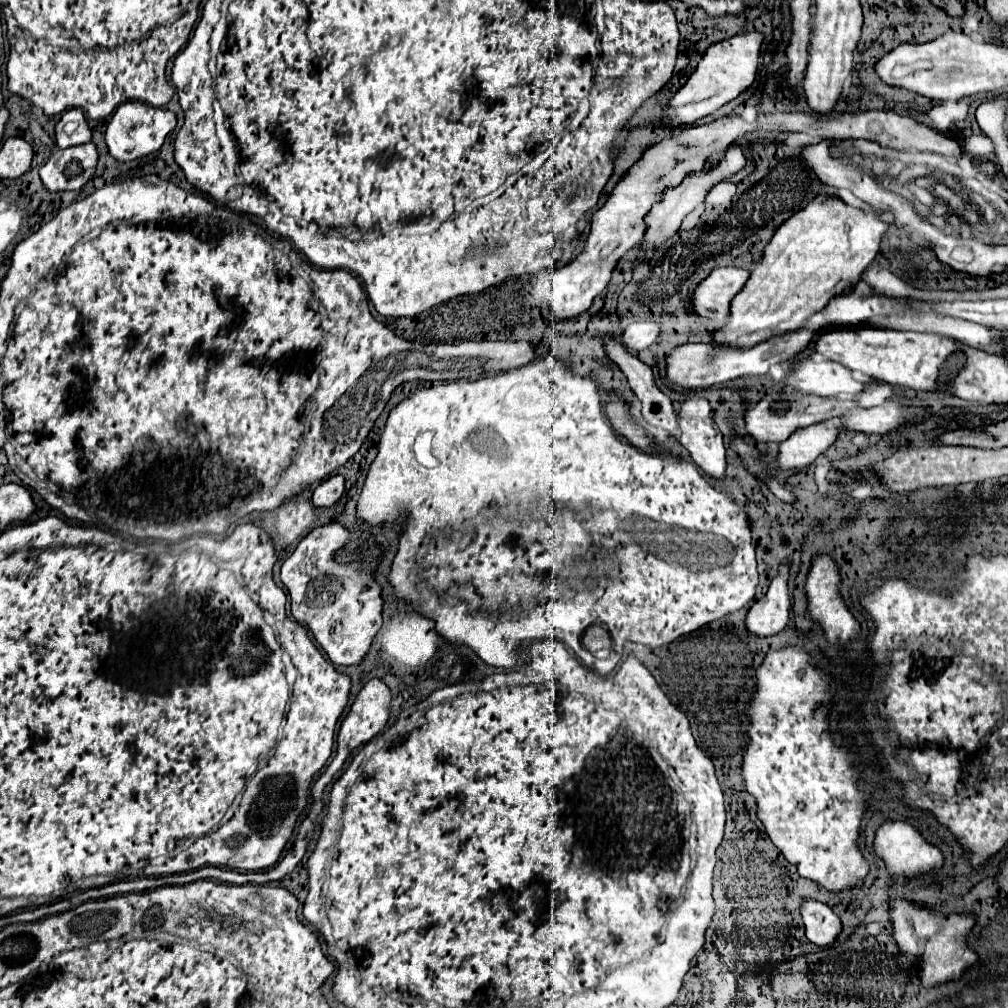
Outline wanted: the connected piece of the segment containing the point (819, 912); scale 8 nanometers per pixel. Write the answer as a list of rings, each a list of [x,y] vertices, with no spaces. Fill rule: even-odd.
[[[807,900],[801,906],[801,916],[805,922],[805,936],[815,946],[829,946],[841,932],[839,916],[825,904],[817,900]]]

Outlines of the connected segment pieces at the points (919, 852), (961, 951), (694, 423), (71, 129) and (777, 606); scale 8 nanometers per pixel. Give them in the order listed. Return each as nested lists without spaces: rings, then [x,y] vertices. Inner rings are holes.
[[[887,822],[883,824],[877,834],[875,834],[875,852],[877,856],[883,858],[883,862],[887,864],[887,870],[897,876],[903,874],[907,878],[913,878],[921,872],[929,872],[929,870],[937,870],[943,862],[943,854],[939,848],[927,844],[923,840],[923,836],[909,824],[905,822]]]
[[[905,898],[891,900],[891,916],[893,916],[893,938],[903,954],[923,956],[921,962],[921,982],[925,988],[931,988],[941,982],[949,982],[959,978],[967,966],[975,964],[979,958],[967,946],[967,934],[975,924],[973,914],[949,914],[941,916],[935,910],[921,908],[911,904]]]
[[[685,398],[679,408],[679,442],[689,450],[693,462],[707,474],[721,478],[725,472],[725,444],[713,422],[705,398]]]
[[[73,108],[61,116],[55,128],[55,142],[59,148],[69,146],[81,146],[85,142],[91,142],[91,130],[87,126],[87,120],[79,108]]]
[[[785,560],[779,566],[779,574],[775,580],[771,580],[767,594],[755,602],[747,614],[747,630],[755,636],[773,636],[781,632],[787,622],[789,622],[789,592],[787,592],[787,582],[789,582],[789,562]]]

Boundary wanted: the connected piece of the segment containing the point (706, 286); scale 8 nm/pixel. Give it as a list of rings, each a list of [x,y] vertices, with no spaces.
[[[715,268],[695,290],[693,306],[697,316],[709,320],[723,320],[729,316],[731,300],[743,290],[749,280],[749,270],[743,268]]]

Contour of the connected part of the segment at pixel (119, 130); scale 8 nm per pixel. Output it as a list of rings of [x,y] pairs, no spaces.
[[[125,102],[115,110],[115,114],[107,126],[107,132],[105,132],[109,154],[121,162],[129,162],[129,160],[147,156],[163,146],[167,134],[175,128],[175,124],[177,124],[177,118],[171,110],[153,108],[145,102]]]

